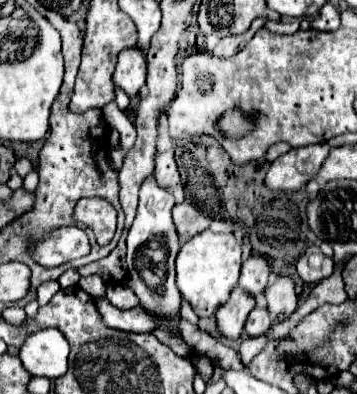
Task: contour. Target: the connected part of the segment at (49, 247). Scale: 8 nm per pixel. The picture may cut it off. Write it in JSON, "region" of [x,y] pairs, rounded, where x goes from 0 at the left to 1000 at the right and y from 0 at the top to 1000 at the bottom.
{"region":[[[213,574],[151,584],[146,599],[123,599],[101,624],[90,627],[95,660],[129,678],[165,675],[241,650],[249,640],[246,599],[235,594],[235,584]]]}

